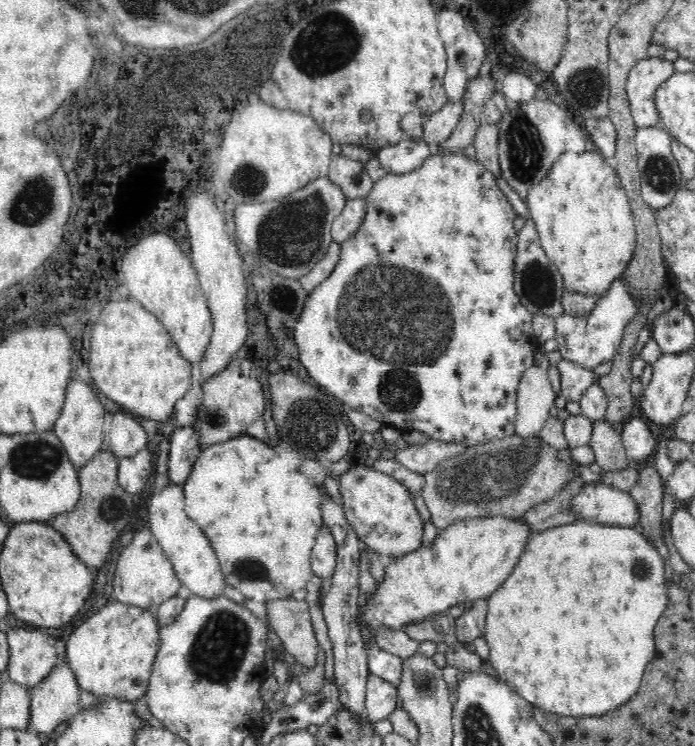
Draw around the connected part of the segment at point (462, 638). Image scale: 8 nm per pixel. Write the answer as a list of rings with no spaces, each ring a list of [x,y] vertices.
[[[487,599],[472,601],[472,607],[455,618],[456,642],[472,649],[473,640],[485,634]]]

